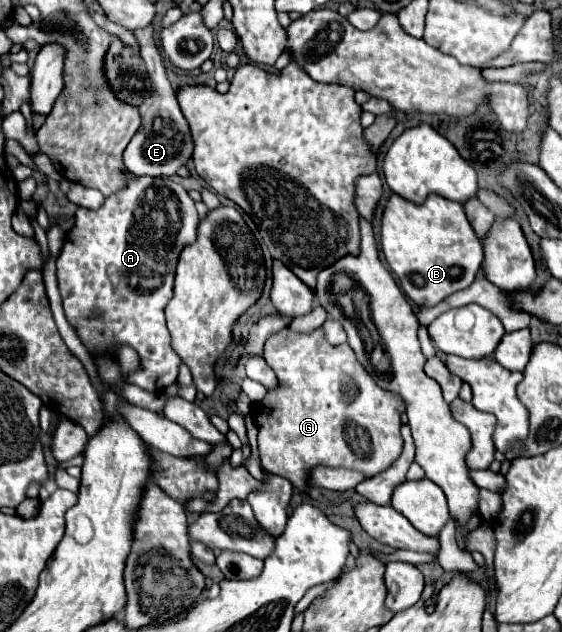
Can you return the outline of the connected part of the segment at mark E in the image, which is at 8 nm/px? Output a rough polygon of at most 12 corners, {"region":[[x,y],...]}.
{"region":[[154,39],[140,41],[154,93],[140,105],[142,125],[124,151],[126,169],[170,177],[194,141]]}

